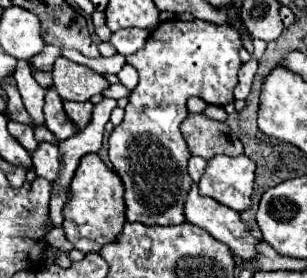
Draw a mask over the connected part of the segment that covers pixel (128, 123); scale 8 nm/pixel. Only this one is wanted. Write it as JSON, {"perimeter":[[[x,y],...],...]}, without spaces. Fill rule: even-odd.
{"perimeter":[[[168,19],[160,23],[148,37],[146,45],[136,53],[128,55],[126,61],[138,71],[140,81],[128,97],[126,117],[110,135],[110,161],[124,183],[126,219],[144,225],[180,225],[184,223],[184,201],[190,191],[192,179],[186,171],[190,151],[180,133],[180,123],[188,115],[186,101],[199,97],[207,104],[226,105],[234,101],[234,87],[238,83],[238,69],[242,65],[238,49],[242,47],[240,35],[234,27],[216,27],[214,23],[204,23],[202,19],[180,21]]]}

